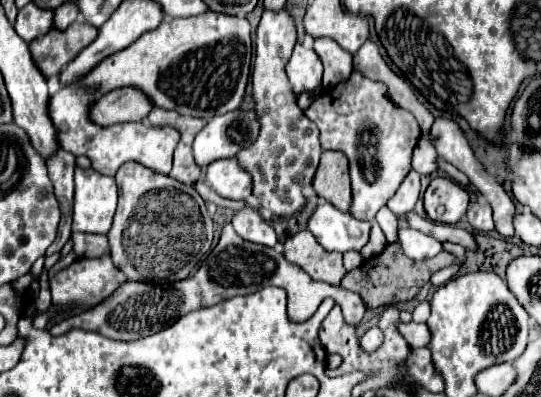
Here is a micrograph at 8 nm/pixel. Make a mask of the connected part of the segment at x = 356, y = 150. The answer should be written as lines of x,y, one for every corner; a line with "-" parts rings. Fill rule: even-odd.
354,69
344,83
322,89
310,107
304,109
304,115
318,125
322,151
342,151
348,157
354,197
350,213
356,219
372,221
412,169
412,151
420,139
420,127
414,115
392,103
386,83
372,81
358,69
-
368,145
374,145
376,151
370,153
370,149
366,149

